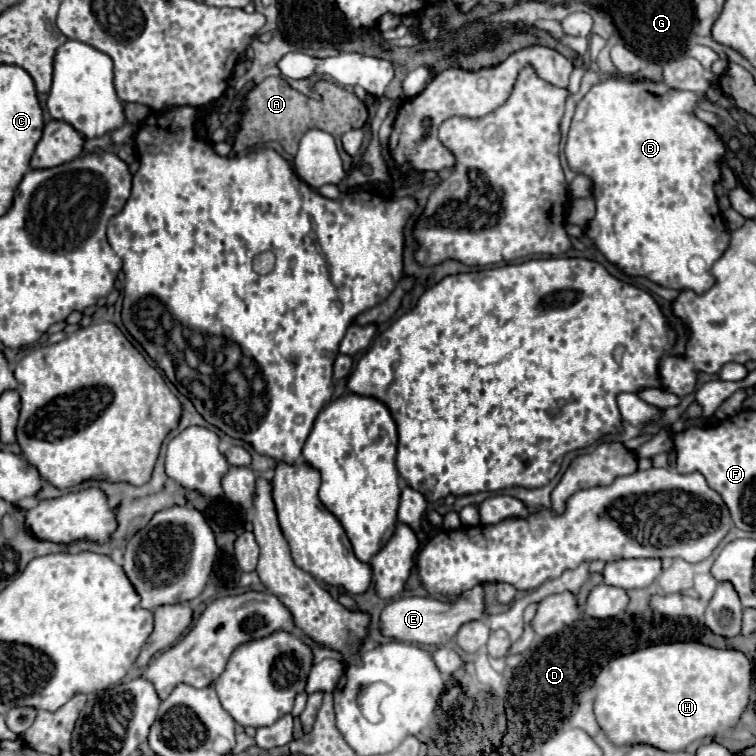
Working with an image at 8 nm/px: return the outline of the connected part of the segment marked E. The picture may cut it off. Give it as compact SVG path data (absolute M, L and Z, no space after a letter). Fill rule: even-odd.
M476 584L476 588L470 588L468 592L462 592L460 596L456 596L454 602L442 602L430 596L412 596L412 598L398 598L394 602L390 602L382 616L380 616L380 626L382 626L382 634L384 636L394 636L402 642L418 642L418 644L448 644L458 628L466 622L472 620L482 620L486 618L486 602L484 602L484 588L482 584Z

